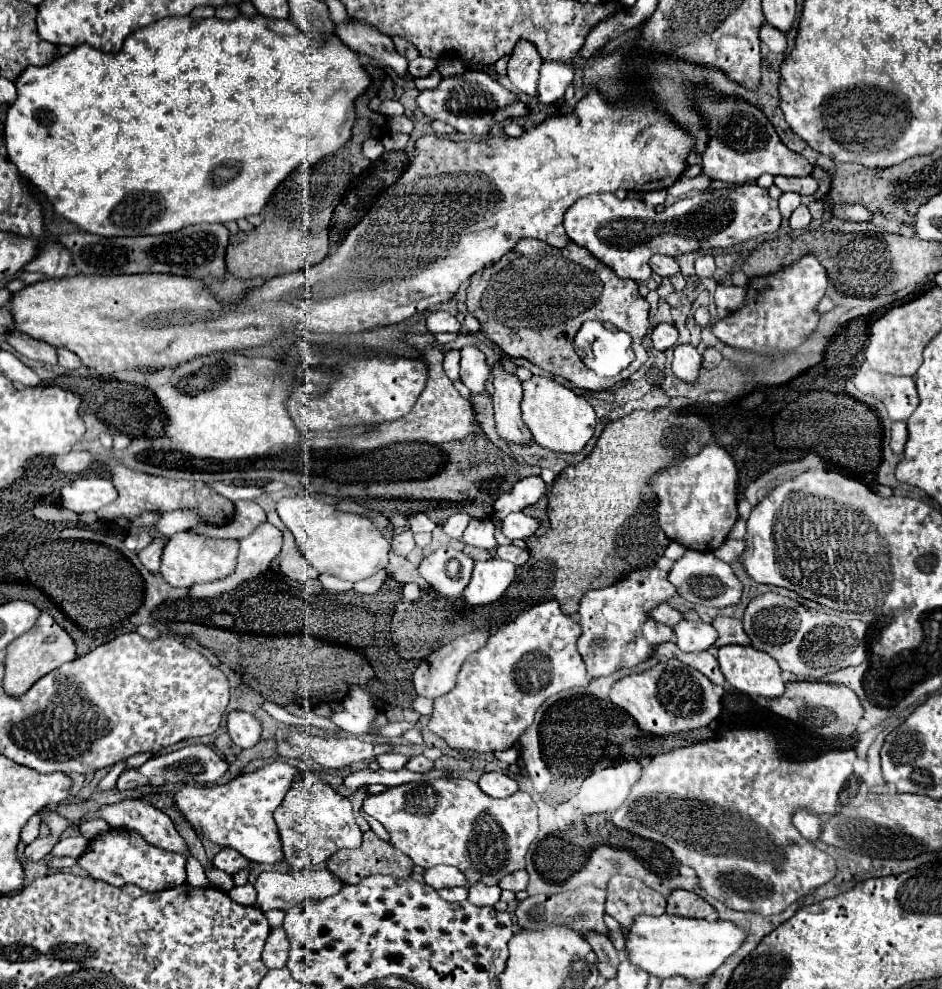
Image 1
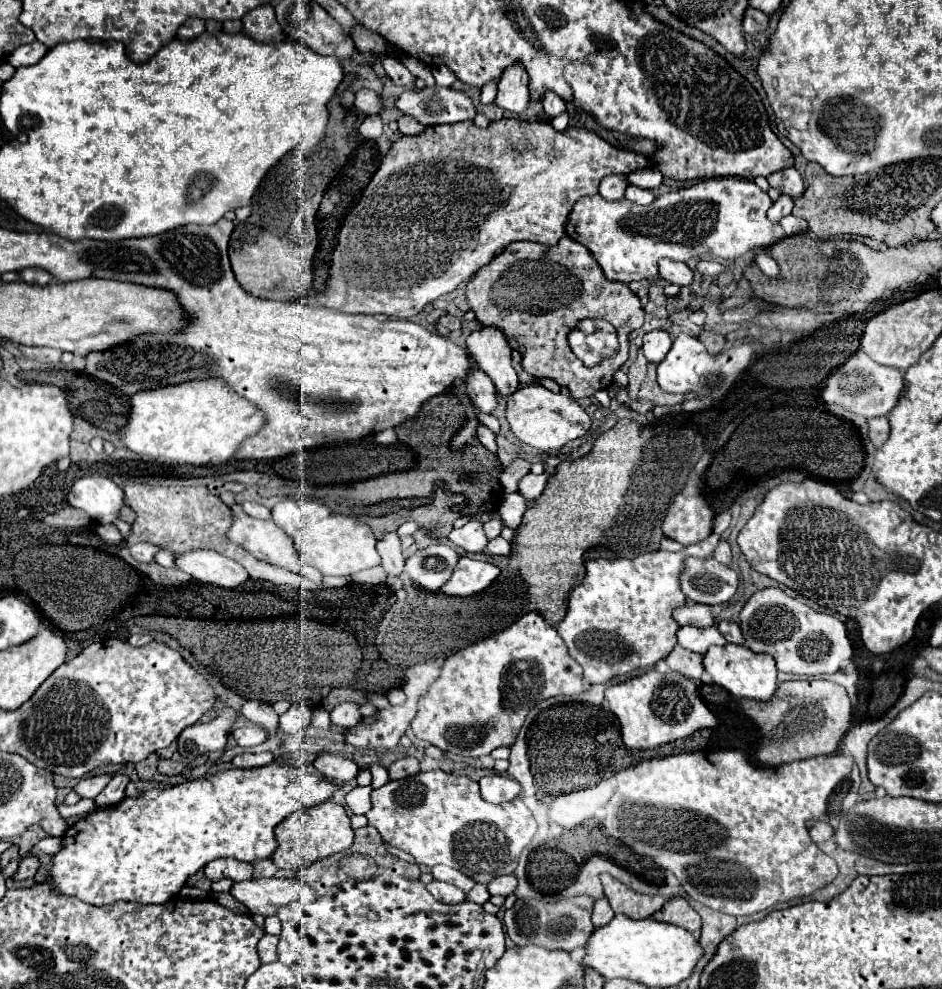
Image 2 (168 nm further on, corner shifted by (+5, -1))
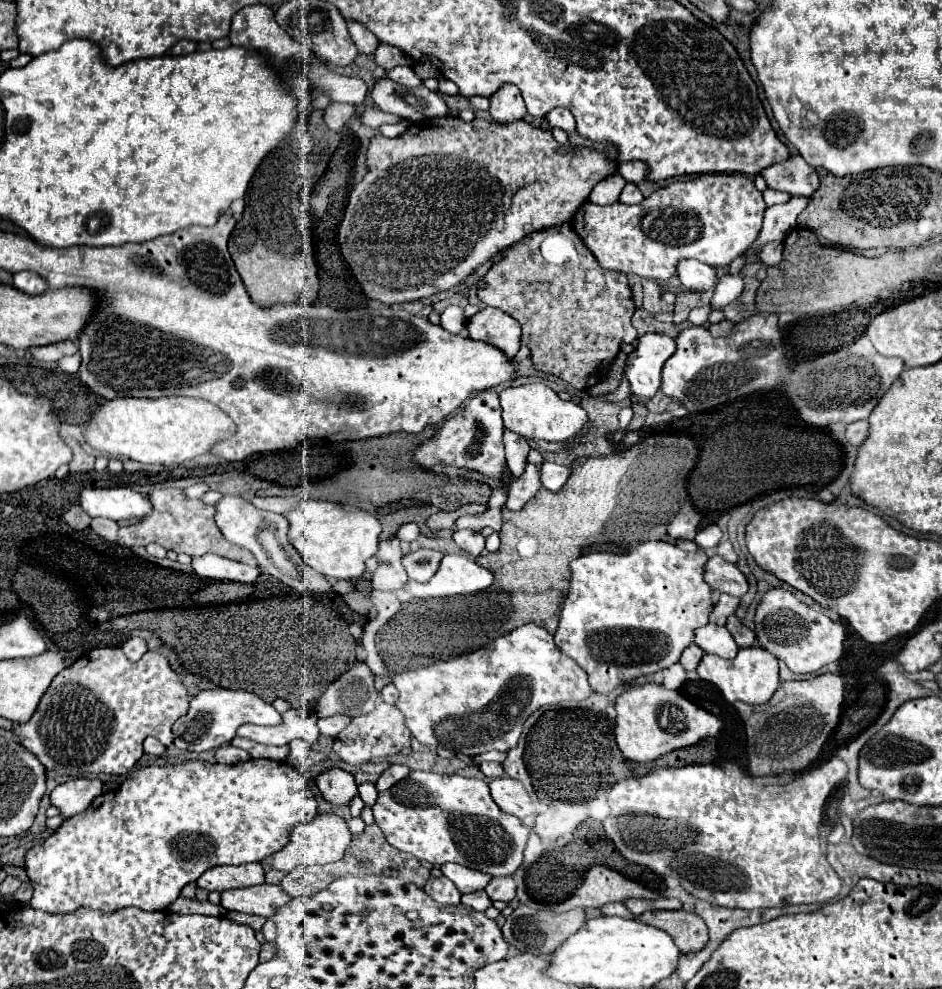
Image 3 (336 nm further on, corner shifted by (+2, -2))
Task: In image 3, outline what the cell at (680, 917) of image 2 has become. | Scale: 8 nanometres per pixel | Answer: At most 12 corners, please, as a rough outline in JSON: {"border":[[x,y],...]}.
{"border":[[651,910],[643,924],[667,932],[681,954],[709,940],[705,920],[693,912]]}

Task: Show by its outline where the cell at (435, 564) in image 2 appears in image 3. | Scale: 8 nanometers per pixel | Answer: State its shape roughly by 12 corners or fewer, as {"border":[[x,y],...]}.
{"border":[[415,550],[403,556],[411,580],[423,582],[435,574],[437,550]]}

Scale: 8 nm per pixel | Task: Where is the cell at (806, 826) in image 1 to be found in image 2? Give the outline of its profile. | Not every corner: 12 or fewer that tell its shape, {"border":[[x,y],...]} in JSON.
{"border":[[816,821],[808,833],[814,843],[828,841],[834,829],[824,821]]}

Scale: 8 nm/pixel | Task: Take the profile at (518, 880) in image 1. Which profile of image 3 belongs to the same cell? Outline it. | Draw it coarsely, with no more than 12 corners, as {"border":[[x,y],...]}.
{"border":[[511,876],[493,878],[487,888],[491,900],[511,902],[515,880]]}

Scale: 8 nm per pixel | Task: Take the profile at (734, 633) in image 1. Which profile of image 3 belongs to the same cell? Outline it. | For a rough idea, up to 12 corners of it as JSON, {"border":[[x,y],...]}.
{"border":[[737,616],[727,618],[727,628],[741,648],[753,646],[753,630]]}

